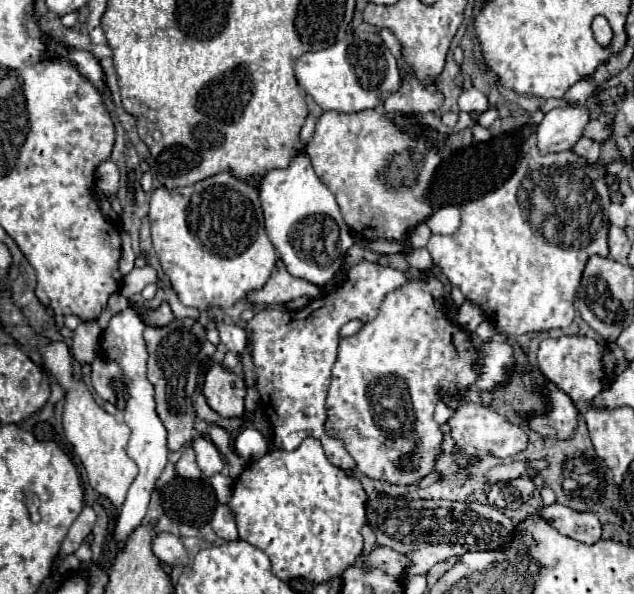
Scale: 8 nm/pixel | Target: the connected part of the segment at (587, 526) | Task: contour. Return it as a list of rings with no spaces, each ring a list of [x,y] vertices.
[[[553,503],[541,507],[541,517],[551,523],[559,533],[593,545],[601,539],[601,523],[593,513],[577,513],[573,509],[567,509],[565,505]]]

